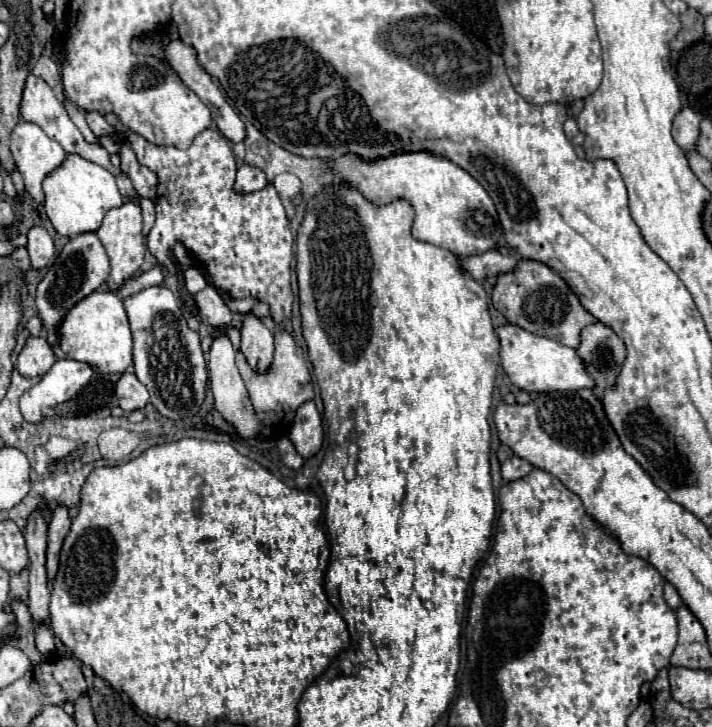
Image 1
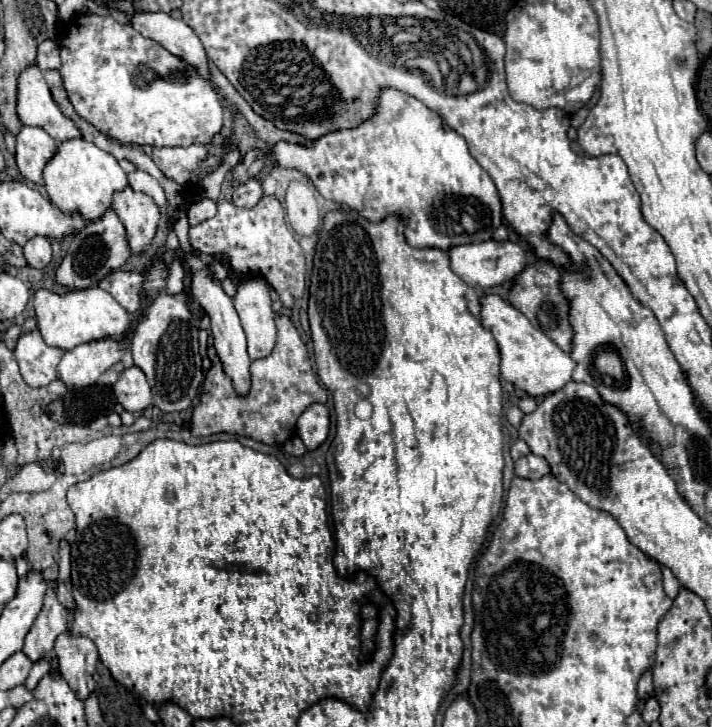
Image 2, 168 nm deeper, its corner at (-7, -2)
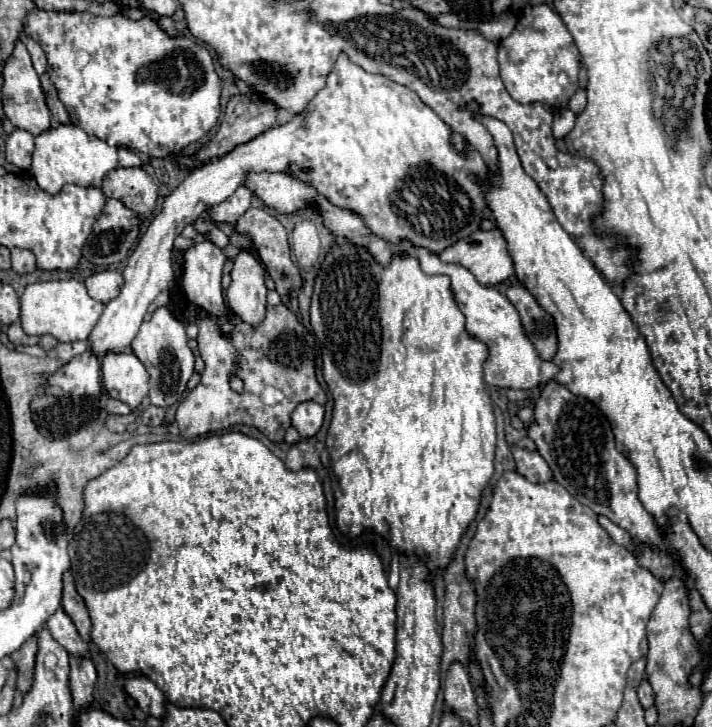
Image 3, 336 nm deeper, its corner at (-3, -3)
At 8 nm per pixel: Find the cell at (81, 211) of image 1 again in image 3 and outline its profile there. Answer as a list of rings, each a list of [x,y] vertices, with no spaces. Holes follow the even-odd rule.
[[[59,124],[55,128],[45,130],[43,134],[35,136],[35,152],[33,152],[33,164],[29,172],[37,180],[37,184],[49,192],[57,194],[65,184],[81,184],[81,186],[101,186],[103,176],[117,168],[117,148],[109,146],[103,140],[87,136],[79,126],[75,124]]]

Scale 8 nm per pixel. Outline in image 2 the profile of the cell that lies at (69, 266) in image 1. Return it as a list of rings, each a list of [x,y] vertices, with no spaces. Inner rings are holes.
[[[109,209],[101,219],[89,221],[81,231],[73,235],[69,251],[57,269],[57,283],[71,291],[95,287],[107,273],[123,267],[127,259],[129,259],[129,249],[125,241],[125,229],[117,219],[115,211]]]

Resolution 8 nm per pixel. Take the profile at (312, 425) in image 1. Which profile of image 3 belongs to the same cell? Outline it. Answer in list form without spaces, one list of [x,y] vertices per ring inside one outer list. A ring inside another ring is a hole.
[[[301,402],[291,414],[291,422],[301,438],[311,438],[323,424],[323,406],[317,402]]]

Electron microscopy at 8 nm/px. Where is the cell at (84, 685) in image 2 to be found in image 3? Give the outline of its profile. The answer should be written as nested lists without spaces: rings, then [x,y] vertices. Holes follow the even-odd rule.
[[[57,610],[49,620],[47,626],[51,630],[51,636],[67,648],[69,654],[73,656],[85,656],[87,654],[87,644],[81,640],[71,616],[65,610]]]

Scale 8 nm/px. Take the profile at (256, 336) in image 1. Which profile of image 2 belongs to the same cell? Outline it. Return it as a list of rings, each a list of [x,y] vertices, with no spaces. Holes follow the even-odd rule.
[[[249,277],[239,283],[233,299],[235,311],[247,335],[247,351],[251,359],[267,357],[277,341],[275,313],[271,311],[269,287],[261,277]]]

